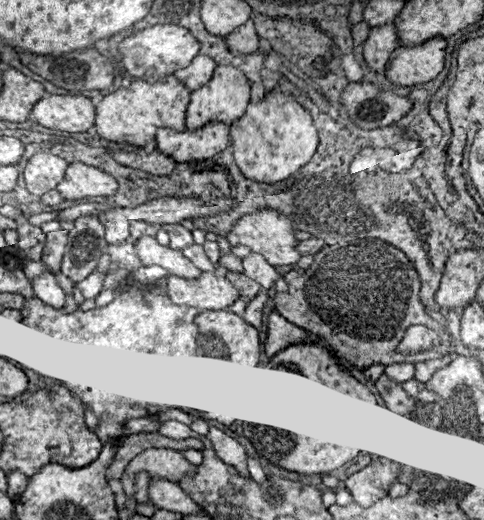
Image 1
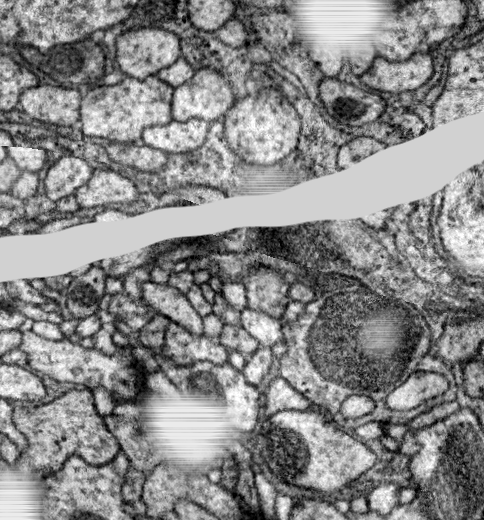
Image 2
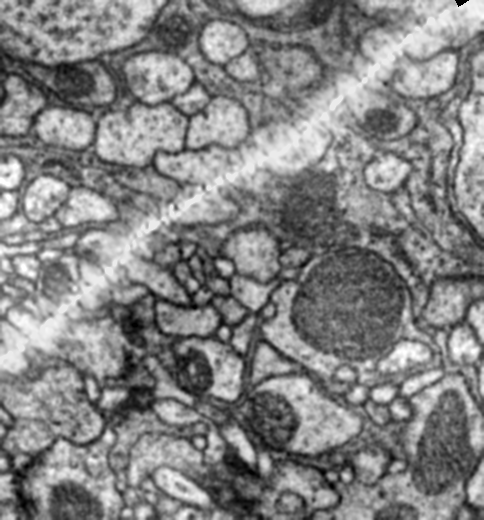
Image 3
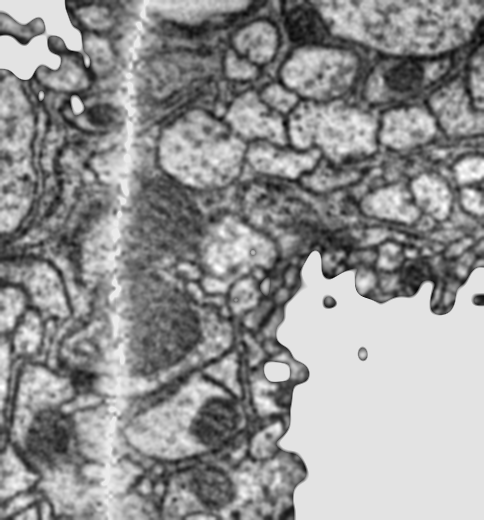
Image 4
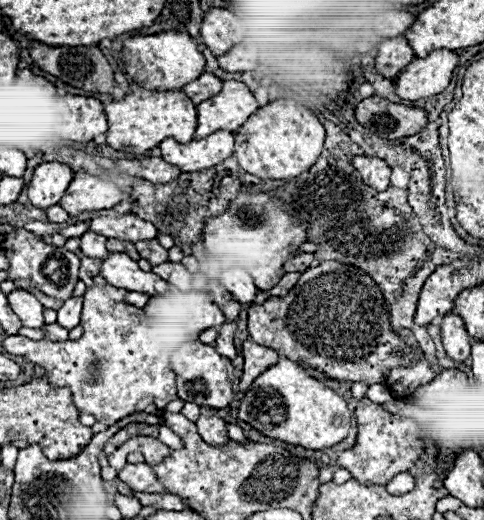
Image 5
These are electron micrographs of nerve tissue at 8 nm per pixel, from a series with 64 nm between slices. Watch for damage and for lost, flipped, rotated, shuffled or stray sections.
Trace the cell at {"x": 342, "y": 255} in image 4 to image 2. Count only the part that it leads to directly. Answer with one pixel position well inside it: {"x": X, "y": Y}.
{"x": 182, "y": 281}

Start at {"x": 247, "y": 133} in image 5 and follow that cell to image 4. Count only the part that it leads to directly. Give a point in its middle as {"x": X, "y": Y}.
{"x": 198, "y": 151}

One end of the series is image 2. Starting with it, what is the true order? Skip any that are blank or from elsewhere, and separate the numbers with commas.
2, 3, 1, 4, 5

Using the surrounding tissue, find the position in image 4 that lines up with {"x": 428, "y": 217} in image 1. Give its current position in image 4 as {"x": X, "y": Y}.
{"x": 79, "y": 235}

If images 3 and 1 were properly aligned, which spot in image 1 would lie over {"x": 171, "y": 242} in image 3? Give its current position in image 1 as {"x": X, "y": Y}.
{"x": 185, "y": 231}

